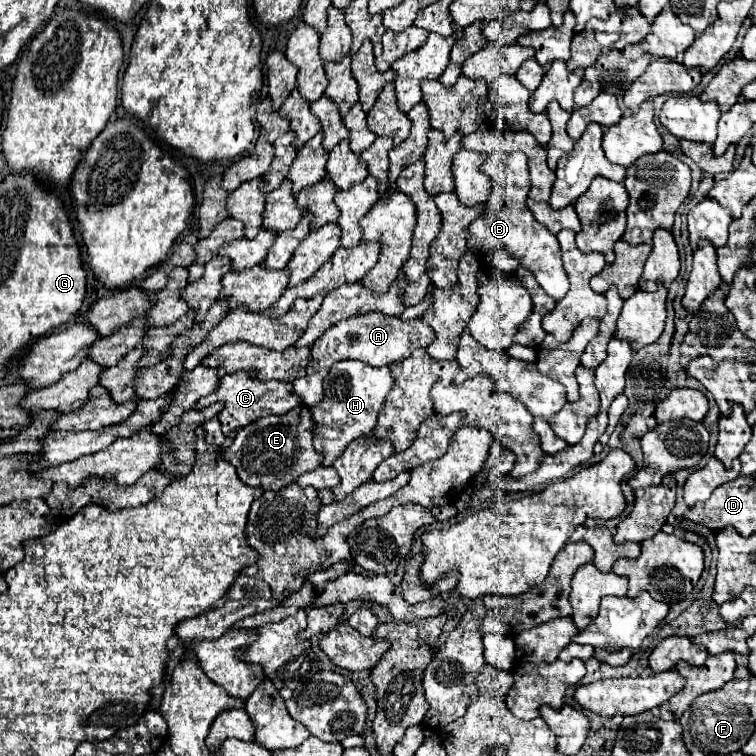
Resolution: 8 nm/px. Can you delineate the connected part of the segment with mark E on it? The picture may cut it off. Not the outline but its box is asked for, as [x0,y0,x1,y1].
[223,406,323,490]

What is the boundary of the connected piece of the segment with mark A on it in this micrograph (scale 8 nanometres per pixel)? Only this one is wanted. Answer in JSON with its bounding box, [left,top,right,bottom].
[293,314,435,406]

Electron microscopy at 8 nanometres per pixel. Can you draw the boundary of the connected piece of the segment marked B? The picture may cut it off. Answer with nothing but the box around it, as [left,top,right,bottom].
[469,152,569,300]

